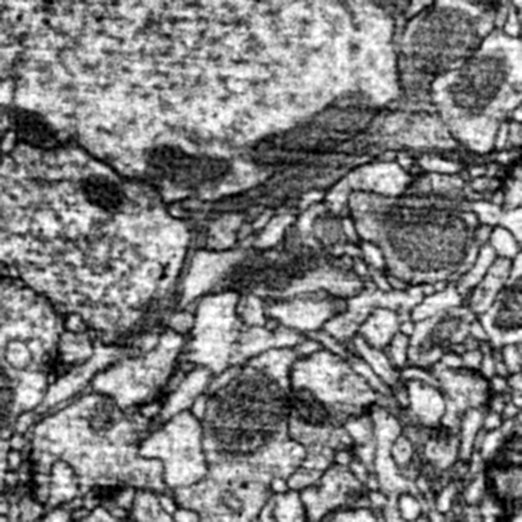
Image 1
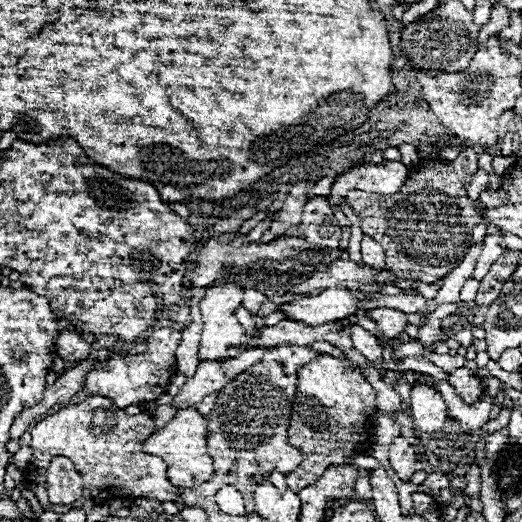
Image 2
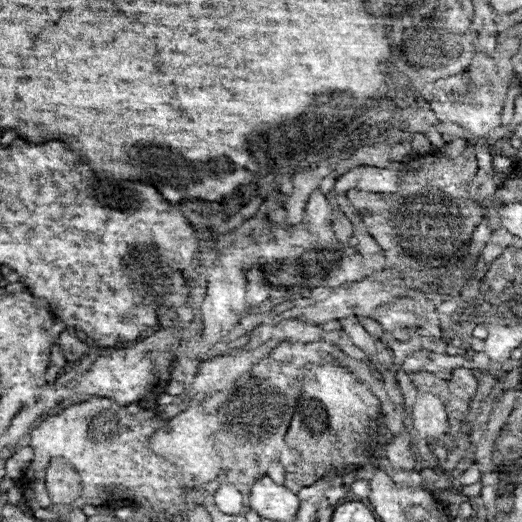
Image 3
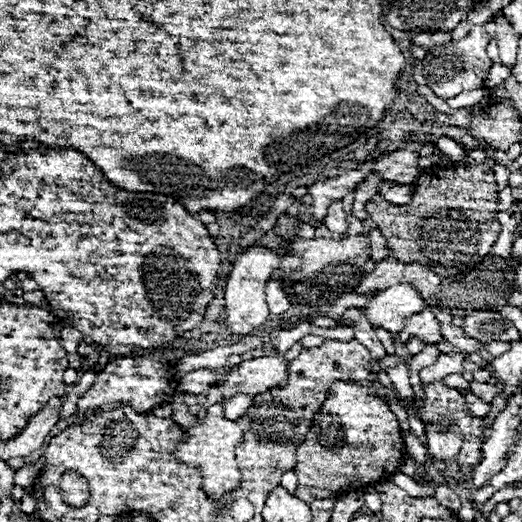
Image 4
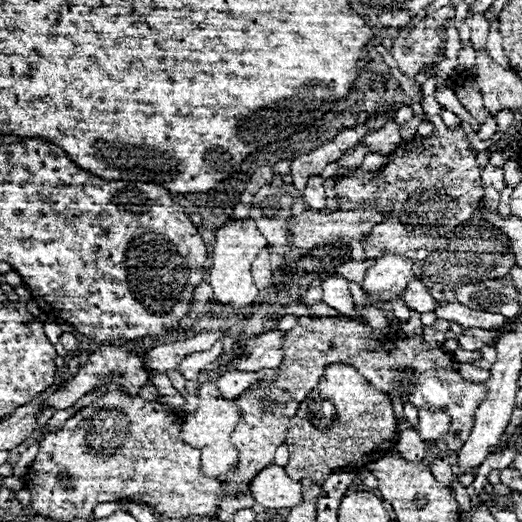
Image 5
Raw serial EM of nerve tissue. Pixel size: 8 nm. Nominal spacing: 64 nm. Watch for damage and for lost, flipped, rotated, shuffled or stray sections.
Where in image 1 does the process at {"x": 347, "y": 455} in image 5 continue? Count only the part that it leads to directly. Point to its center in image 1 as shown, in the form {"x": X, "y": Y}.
{"x": 325, "y": 392}

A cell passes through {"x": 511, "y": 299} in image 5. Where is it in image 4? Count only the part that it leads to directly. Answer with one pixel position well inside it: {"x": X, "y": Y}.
{"x": 486, "y": 325}

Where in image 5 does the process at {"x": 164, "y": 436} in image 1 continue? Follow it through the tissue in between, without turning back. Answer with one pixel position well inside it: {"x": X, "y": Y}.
{"x": 210, "y": 428}

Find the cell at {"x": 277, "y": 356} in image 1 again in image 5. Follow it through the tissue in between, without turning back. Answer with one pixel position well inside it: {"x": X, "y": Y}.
{"x": 430, "y": 379}

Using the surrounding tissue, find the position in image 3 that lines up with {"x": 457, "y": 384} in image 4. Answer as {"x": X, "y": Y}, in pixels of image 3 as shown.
{"x": 441, "y": 369}

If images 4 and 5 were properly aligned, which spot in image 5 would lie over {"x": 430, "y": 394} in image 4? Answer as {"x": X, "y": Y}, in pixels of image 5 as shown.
{"x": 418, "y": 367}

